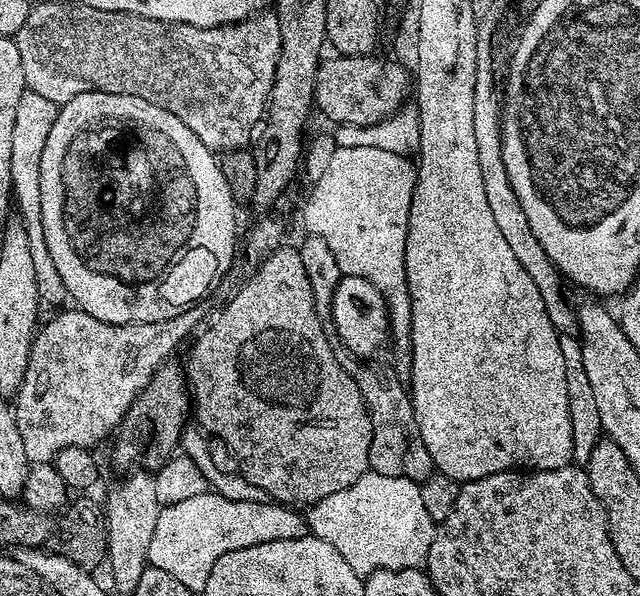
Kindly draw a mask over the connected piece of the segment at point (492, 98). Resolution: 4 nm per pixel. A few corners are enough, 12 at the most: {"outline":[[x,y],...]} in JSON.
{"outline":[[473,94],[477,162],[505,243],[533,278],[549,322],[574,333],[577,312],[561,273],[509,186],[501,150],[501,98]]}

